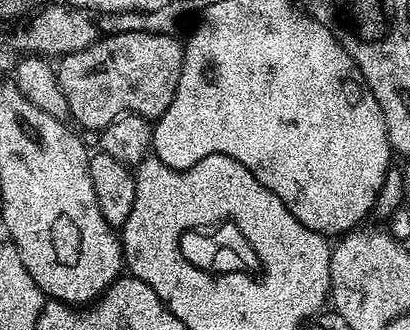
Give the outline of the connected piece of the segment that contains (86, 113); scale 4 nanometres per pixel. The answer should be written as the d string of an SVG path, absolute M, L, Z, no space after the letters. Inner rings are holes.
M131 31L127 34L111 34L102 36L85 50L75 51L60 58L55 72L59 79L59 87L67 99L69 116L78 121L85 129L100 131L107 127L122 113L137 113L140 117L156 119L171 107L175 99L175 91L181 74L181 64L185 50L182 42L176 41L174 34L144 33Z

